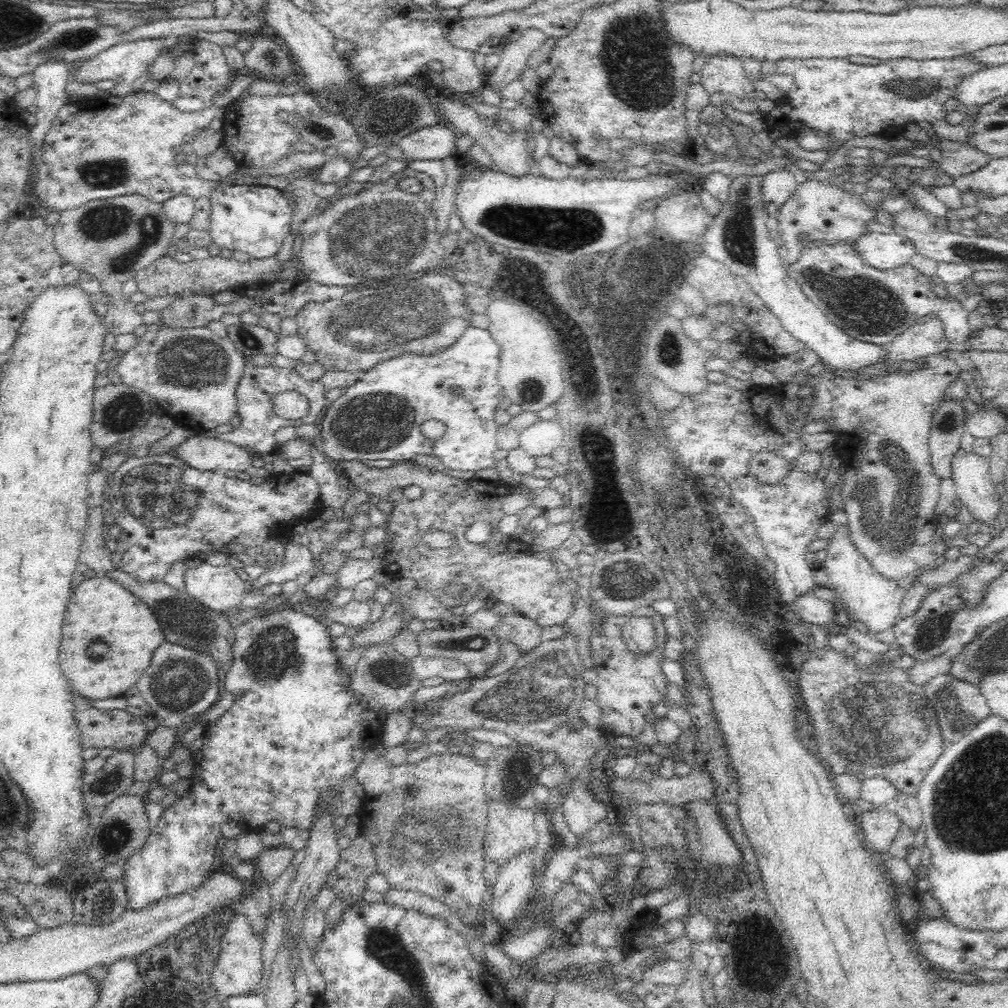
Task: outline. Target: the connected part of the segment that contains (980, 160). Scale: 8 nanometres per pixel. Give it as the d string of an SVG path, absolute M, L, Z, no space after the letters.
M943 139L936 144L942 151L938 166L953 179L980 170L991 156L978 150L971 143L959 143Z

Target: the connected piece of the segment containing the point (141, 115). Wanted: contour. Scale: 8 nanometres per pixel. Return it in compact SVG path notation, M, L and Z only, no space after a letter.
M142 90L134 91L133 93L127 94L123 97L113 97L109 93L107 96L102 96L101 98L97 99L87 98L77 100L76 102L67 102L64 104L64 106L58 108L56 116L54 116L54 120L52 120L50 124L50 130L47 130L47 132L44 134L44 143L41 147L40 158L37 161L36 176L38 177L38 181L36 184L34 184L33 192L46 206L46 208L48 208L48 210L63 211L73 209L74 207L78 208L79 206L82 206L83 204L93 200L114 198L117 196L122 196L122 194L141 194L142 196L150 199L152 202L163 203L177 194L187 194L194 199L209 197L216 189L219 189L224 185L264 185L280 190L285 189L291 183L291 180L288 179L287 175L284 174L260 174L260 176L248 176L247 174L243 174L241 167L237 167L233 173L221 178L220 180L205 180L198 177L196 168L193 164L189 164L188 162L177 162L175 160L175 157L172 154L172 147L181 146L186 140L191 139L192 136L200 129L208 127L214 118L222 119L222 116L224 116L224 110L226 110L226 107L212 105L208 108L199 110L198 112L186 113L174 108L170 102L162 100L162 98L160 98L155 91L148 92Z

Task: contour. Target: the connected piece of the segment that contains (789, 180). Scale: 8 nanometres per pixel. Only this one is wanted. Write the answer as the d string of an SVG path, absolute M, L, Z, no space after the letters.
M785 167L773 170L763 176L761 193L772 221L776 218L778 208L782 206L782 202L786 202L786 198L794 192L797 184L794 175Z

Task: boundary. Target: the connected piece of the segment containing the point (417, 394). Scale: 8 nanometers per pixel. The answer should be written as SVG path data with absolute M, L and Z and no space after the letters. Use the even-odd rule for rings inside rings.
M467 327L467 330L452 346L434 355L403 353L395 358L382 360L363 372L356 384L331 402L318 438L321 451L335 462L347 460L413 460L417 454L438 456L450 471L477 472L495 464L494 452L498 450L495 409L505 397L504 388L498 381L498 344L493 342L487 330ZM451 389L462 389L462 396L451 396ZM427 420L437 420L446 425L446 431L436 441L430 441L420 431Z

